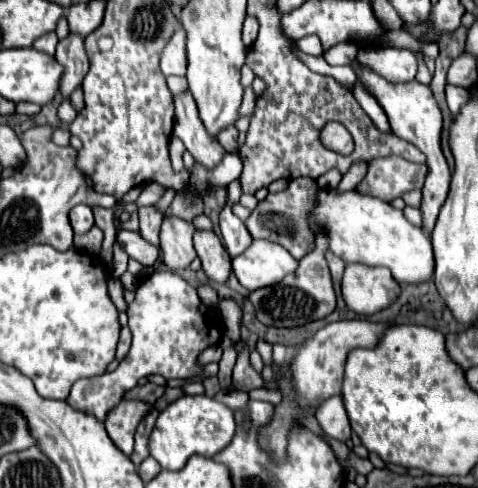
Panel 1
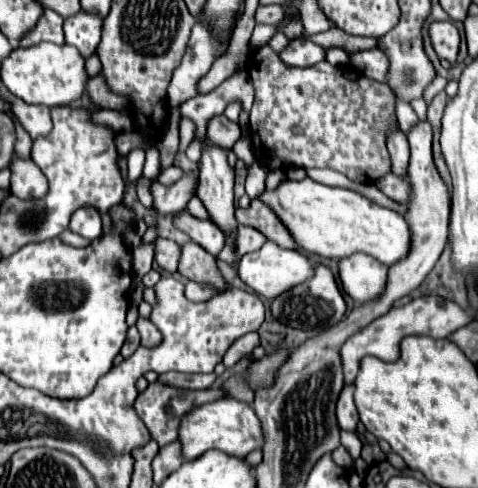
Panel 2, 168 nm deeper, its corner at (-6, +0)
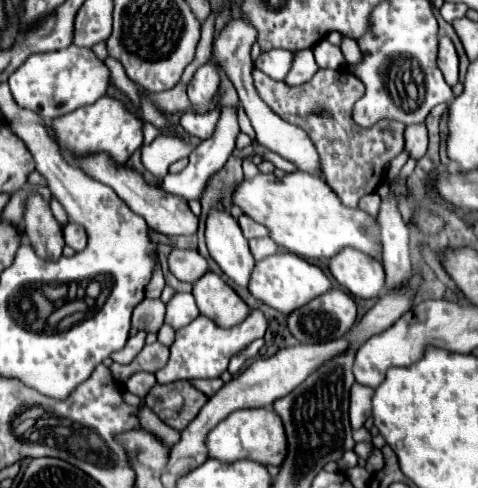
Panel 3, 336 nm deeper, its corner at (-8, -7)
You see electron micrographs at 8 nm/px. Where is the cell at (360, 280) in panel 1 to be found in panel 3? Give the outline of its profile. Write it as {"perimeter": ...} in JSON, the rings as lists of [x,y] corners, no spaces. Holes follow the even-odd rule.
{"perimeter":[[[344,248],[340,256],[332,256],[328,270],[354,298],[376,298],[384,290],[382,264],[354,248]]]}

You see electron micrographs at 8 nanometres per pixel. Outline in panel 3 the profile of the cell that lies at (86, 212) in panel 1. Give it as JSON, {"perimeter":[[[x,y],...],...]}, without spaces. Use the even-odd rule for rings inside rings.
{"perimeter":[[[66,224],[64,228],[64,240],[70,248],[74,248],[76,252],[86,248],[86,230],[78,224]]]}

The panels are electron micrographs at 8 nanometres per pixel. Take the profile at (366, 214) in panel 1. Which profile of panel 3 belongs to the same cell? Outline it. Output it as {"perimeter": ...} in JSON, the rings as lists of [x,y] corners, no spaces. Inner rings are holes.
{"perimeter":[[[292,172],[282,180],[270,180],[266,174],[258,174],[252,180],[244,178],[232,194],[232,204],[258,224],[266,226],[268,236],[278,246],[284,246],[288,252],[306,260],[328,260],[346,246],[368,256],[380,252],[382,240],[376,218],[360,208],[346,208],[322,178],[308,176],[306,172]],[[362,226],[368,228],[368,234],[360,232]]]}

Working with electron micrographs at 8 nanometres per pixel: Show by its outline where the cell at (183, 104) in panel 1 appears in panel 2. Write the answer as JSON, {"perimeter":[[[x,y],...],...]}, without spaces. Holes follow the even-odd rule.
{"perimeter":[[[208,143],[202,147],[202,159],[198,163],[200,167],[200,181],[198,181],[198,197],[204,203],[204,207],[210,213],[210,219],[226,233],[226,247],[220,251],[218,259],[226,261],[228,265],[234,265],[236,255],[232,251],[232,245],[236,241],[236,219],[234,219],[234,169],[228,163],[226,157],[226,149],[222,149],[222,145],[214,145]]]}

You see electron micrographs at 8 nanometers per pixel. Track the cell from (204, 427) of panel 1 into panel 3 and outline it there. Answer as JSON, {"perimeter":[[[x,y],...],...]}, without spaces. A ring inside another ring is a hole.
{"perimeter":[[[254,408],[254,410],[236,410],[228,418],[224,418],[206,440],[210,458],[218,458],[222,462],[234,462],[242,458],[250,458],[262,464],[280,466],[284,462],[284,452],[288,452],[288,442],[284,440],[284,426],[280,424],[280,416],[272,412],[272,408]]]}

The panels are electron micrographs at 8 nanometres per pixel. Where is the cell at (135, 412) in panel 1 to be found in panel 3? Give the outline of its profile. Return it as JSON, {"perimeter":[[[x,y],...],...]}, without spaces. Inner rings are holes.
{"perimeter":[[[178,380],[164,386],[156,384],[146,394],[144,402],[162,418],[162,422],[176,430],[184,430],[184,426],[188,426],[208,402],[208,398],[188,380]]]}

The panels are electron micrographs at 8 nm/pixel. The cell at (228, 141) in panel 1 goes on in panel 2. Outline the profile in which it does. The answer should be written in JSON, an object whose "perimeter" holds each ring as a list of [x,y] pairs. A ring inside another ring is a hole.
{"perimeter":[[[220,115],[220,117],[210,119],[206,135],[210,137],[210,141],[214,141],[226,149],[232,149],[240,137],[240,127],[238,127],[238,123],[232,123],[224,115]]]}

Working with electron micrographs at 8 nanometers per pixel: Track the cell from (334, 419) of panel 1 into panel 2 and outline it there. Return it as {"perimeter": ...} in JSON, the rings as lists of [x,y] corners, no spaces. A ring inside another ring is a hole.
{"perimeter":[[[346,385],[336,403],[336,419],[338,427],[344,431],[356,431],[358,411],[354,405],[354,385]]]}

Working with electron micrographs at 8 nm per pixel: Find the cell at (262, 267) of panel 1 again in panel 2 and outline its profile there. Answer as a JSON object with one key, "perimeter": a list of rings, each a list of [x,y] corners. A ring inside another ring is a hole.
{"perimeter":[[[266,241],[258,251],[242,255],[240,263],[238,263],[238,275],[240,279],[256,293],[262,295],[266,299],[274,299],[276,295],[280,295],[284,289],[290,289],[302,281],[306,281],[312,275],[312,263],[308,261],[308,257],[300,251],[290,251],[290,249],[282,249],[278,245],[274,245],[272,241]]]}

